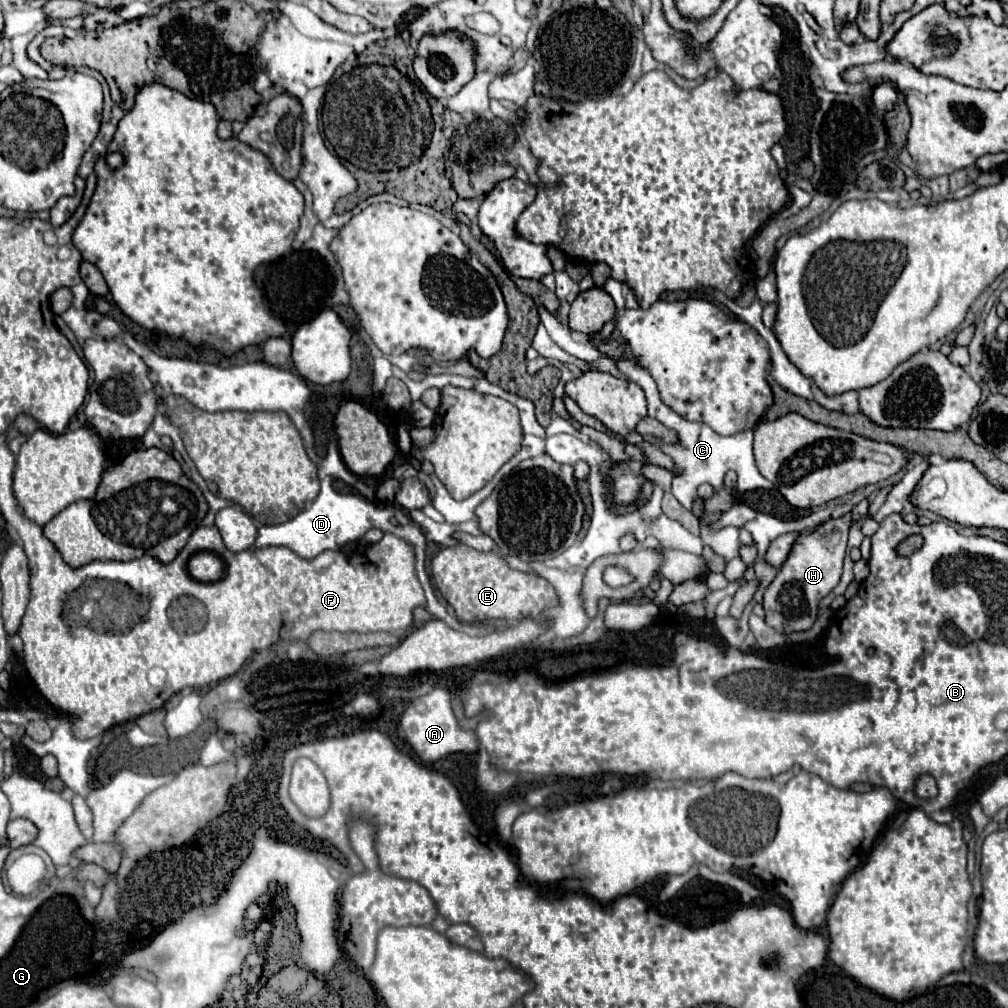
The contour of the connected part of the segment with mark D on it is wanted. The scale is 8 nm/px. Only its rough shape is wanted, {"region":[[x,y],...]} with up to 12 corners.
{"region":[[356,494],[318,496],[296,518],[260,526],[256,546],[312,558],[370,528],[392,508]]}

